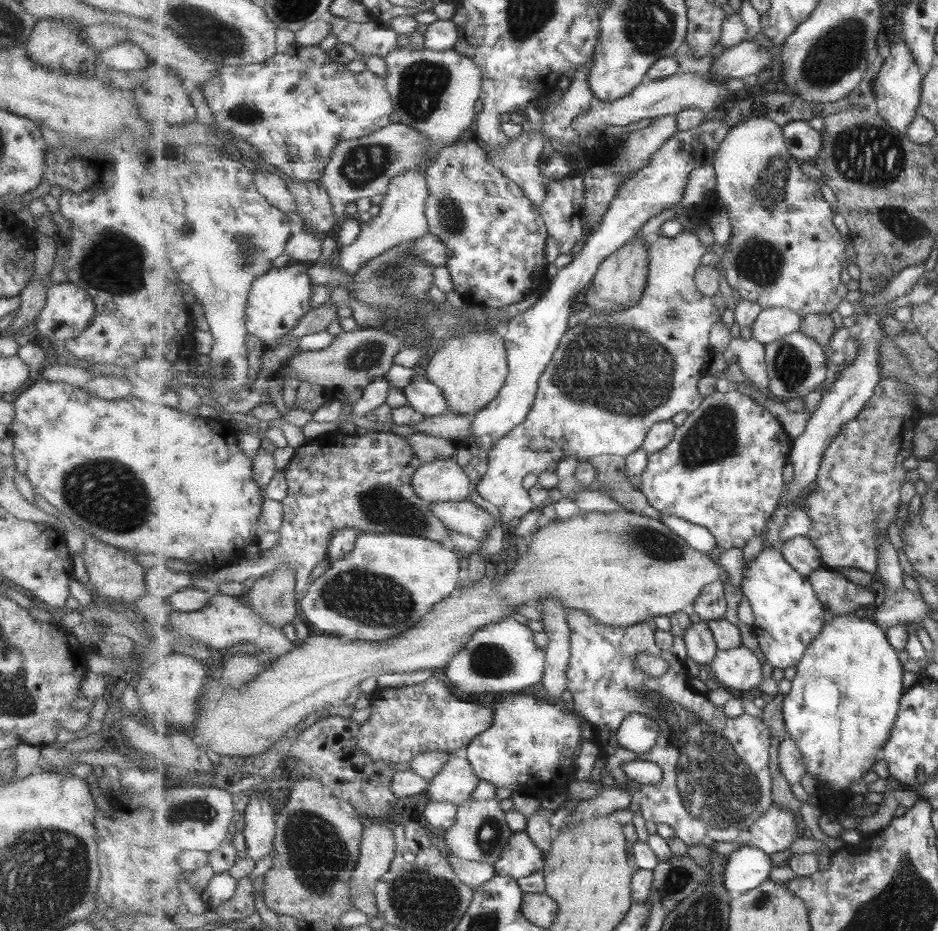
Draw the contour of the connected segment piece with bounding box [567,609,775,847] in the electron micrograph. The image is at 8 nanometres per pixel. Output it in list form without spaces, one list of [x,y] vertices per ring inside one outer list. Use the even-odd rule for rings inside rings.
[[[570,609],[568,610],[568,624],[571,628],[571,640],[572,640],[572,650],[571,659],[569,662],[568,683],[567,690],[572,693],[572,702],[574,703],[574,708],[586,718],[587,722],[591,723],[595,727],[596,734],[596,744],[601,750],[601,755],[606,759],[606,770],[610,772],[611,776],[615,777],[619,786],[625,787],[633,791],[638,796],[638,801],[640,804],[640,810],[643,814],[644,820],[650,820],[654,822],[655,825],[665,823],[671,828],[673,828],[676,836],[681,840],[684,840],[690,847],[702,842],[714,842],[714,841],[727,841],[736,842],[740,836],[745,835],[749,832],[750,828],[758,822],[762,816],[765,816],[770,808],[774,806],[774,782],[770,769],[770,752],[771,745],[773,743],[772,732],[769,726],[763,722],[762,717],[755,717],[749,714],[743,713],[737,717],[729,717],[725,715],[722,708],[715,706],[707,694],[697,692],[695,689],[689,686],[689,678],[691,677],[687,668],[680,659],[677,659],[671,651],[663,651],[657,644],[655,644],[655,632],[657,632],[657,626],[652,620],[642,621],[635,626],[631,627],[621,627],[621,626],[609,626],[609,624],[603,624],[599,622],[597,618],[589,616],[587,612],[583,612],[583,609]],[[639,654],[653,654],[653,656],[659,656],[664,658],[664,660],[669,664],[669,671],[667,674],[663,675],[661,678],[653,678],[641,671],[637,665],[635,665],[635,658]],[[632,712],[640,712],[641,714],[646,714],[649,716],[654,716],[655,722],[659,724],[661,728],[661,735],[659,735],[659,741],[657,741],[656,748],[651,752],[645,752],[643,754],[637,754],[636,752],[631,752],[627,750],[627,747],[621,746],[619,744],[618,733],[623,724],[626,721],[627,716]],[[632,760],[642,760],[656,762],[661,766],[664,772],[663,780],[659,784],[641,784],[632,778],[629,778],[623,770],[621,770],[621,765],[626,762],[631,762]]]

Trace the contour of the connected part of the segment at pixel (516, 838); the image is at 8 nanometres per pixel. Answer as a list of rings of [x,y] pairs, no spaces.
[[[526,831],[514,833],[509,846],[494,864],[496,874],[511,876],[515,881],[543,871],[545,856]]]

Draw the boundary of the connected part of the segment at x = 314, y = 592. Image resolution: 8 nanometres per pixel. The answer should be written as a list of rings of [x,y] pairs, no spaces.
[[[361,532],[355,548],[310,584],[307,595],[298,602],[306,622],[323,635],[349,640],[383,642],[413,630],[433,608],[459,589],[463,577],[457,551],[444,543],[421,536]]]

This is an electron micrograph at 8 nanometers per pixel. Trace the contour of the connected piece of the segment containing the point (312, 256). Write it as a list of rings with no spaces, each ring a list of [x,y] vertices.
[[[304,228],[296,229],[287,243],[285,254],[291,257],[291,261],[295,263],[303,261],[312,261],[314,264],[324,263],[321,262],[322,237]]]

